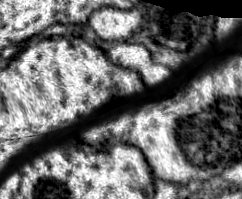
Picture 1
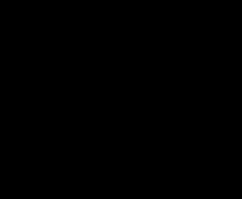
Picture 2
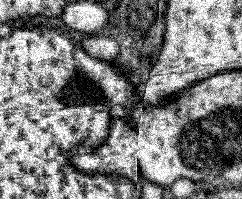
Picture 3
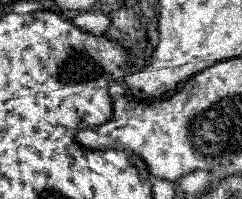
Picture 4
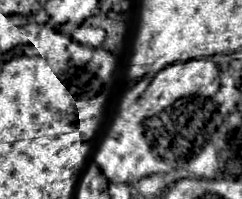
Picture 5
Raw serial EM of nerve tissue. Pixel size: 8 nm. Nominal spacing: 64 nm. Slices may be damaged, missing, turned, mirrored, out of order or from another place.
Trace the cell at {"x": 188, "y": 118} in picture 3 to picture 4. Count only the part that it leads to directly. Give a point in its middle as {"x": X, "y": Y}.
{"x": 219, "y": 112}

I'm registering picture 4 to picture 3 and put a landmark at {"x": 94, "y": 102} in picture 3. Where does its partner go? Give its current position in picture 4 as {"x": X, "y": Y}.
{"x": 95, "y": 78}

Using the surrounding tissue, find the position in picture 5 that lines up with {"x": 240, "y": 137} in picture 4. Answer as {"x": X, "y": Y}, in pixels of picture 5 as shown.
{"x": 195, "y": 140}

